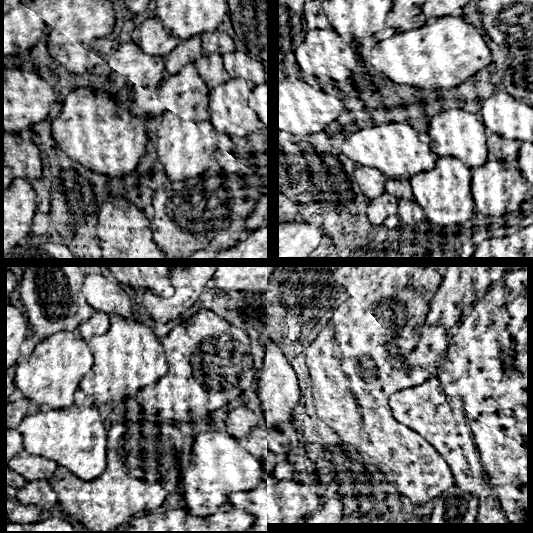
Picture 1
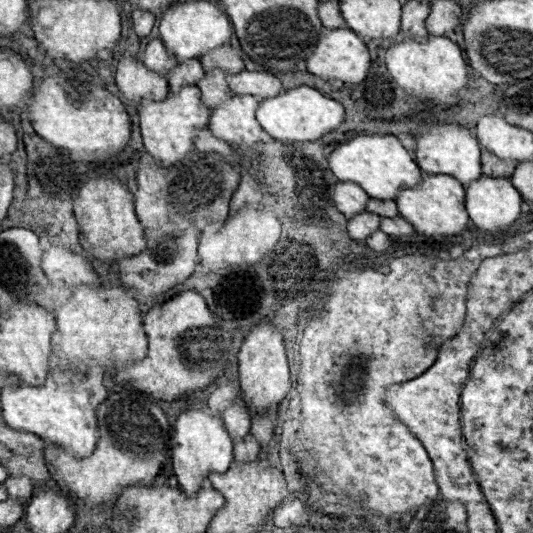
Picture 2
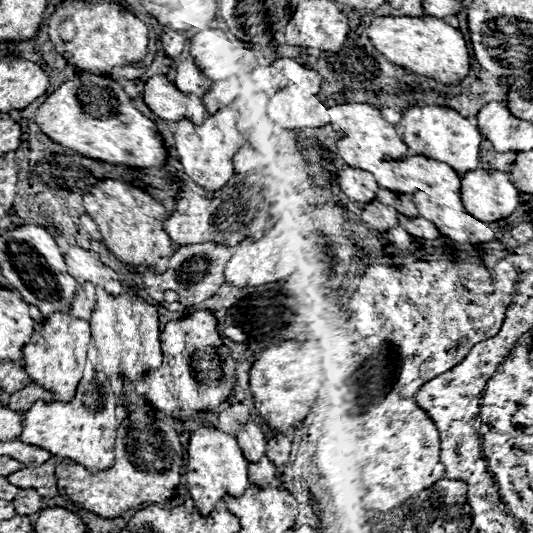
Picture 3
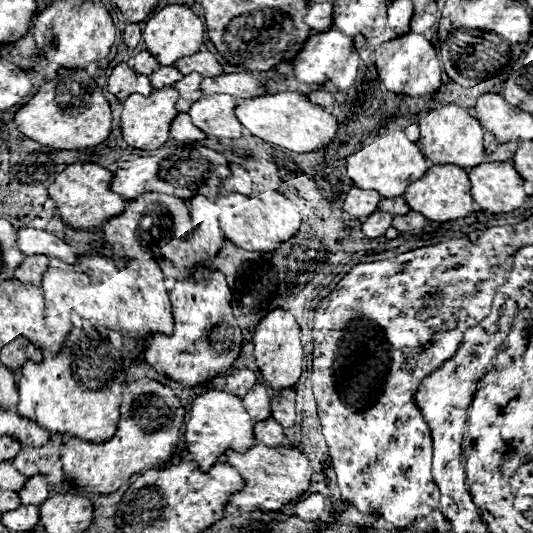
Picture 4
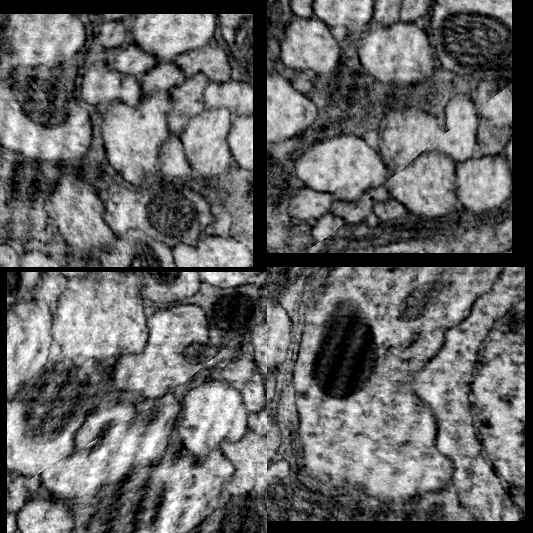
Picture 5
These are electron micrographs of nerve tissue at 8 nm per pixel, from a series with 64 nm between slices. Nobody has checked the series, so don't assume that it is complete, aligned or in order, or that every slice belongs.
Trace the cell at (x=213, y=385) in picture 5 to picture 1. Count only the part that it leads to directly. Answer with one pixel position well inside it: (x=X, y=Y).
(x=219, y=468)

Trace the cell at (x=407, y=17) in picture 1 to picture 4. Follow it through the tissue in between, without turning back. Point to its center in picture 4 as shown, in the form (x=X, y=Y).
(x=400, y=14)

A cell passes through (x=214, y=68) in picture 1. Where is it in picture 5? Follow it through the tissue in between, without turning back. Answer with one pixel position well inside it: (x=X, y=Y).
(x=187, y=100)

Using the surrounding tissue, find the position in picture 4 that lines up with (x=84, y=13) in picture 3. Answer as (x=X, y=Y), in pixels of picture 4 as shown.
(x=68, y=20)

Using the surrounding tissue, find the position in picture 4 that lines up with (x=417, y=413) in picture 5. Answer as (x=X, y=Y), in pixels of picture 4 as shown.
(x=421, y=431)

